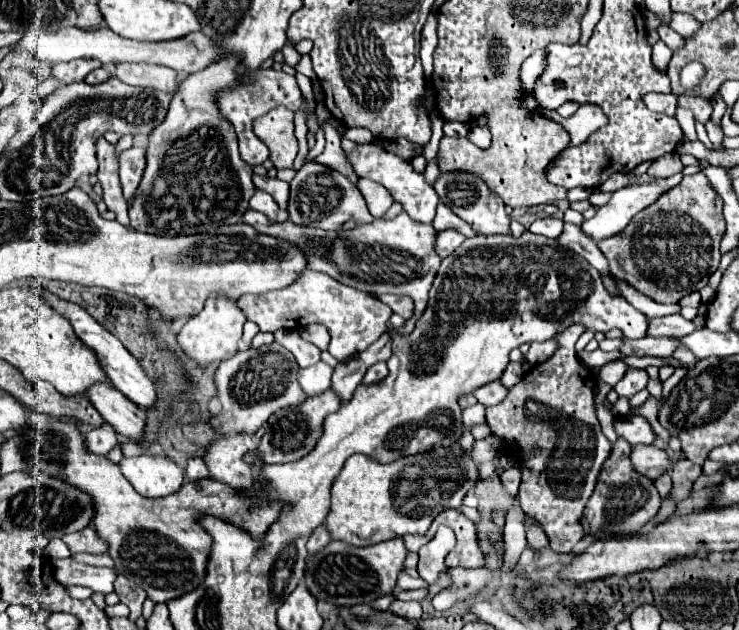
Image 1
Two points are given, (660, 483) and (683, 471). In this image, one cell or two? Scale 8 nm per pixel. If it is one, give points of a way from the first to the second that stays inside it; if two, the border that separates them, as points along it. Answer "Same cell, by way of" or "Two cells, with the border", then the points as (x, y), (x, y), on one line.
Two cells, with the border (670, 473), (670, 476), (673, 480), (673, 489), (671, 491), (671, 496)

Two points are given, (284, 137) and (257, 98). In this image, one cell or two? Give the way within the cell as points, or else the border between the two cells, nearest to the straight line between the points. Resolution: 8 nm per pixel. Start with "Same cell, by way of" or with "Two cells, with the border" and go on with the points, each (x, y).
Two cells, with the border (269, 158), (267, 146), (252, 130), (254, 120), (278, 106), (285, 106), (288, 110), (294, 112)

